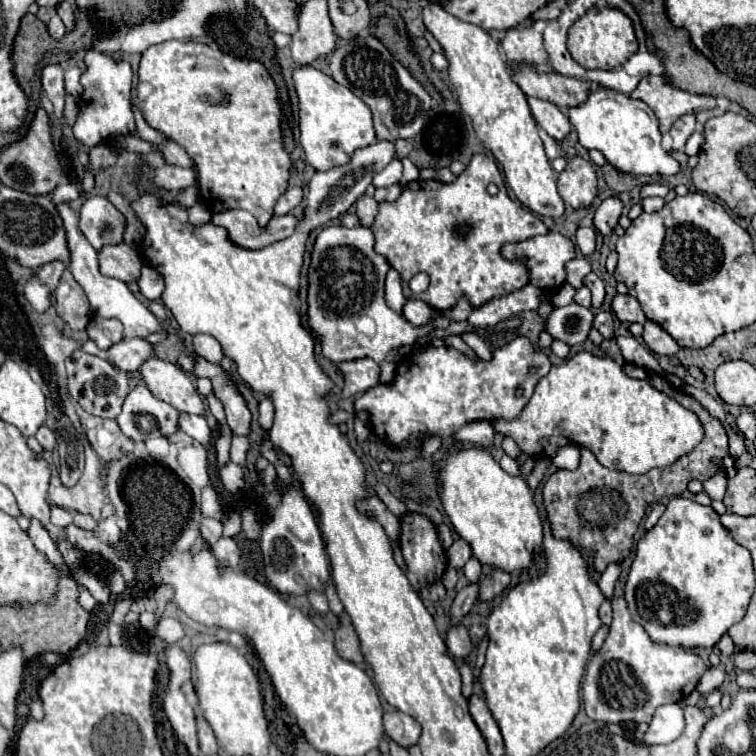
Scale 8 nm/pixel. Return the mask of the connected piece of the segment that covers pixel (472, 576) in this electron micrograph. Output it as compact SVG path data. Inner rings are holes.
M471 558L471 560L463 566L463 572L465 572L465 576L467 576L469 582L477 582L479 576L481 576L481 564L479 564L479 560L477 560L477 558Z

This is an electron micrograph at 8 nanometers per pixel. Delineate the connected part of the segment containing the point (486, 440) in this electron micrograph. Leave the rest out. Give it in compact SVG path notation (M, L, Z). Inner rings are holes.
M475 421L464 425L455 432L453 437L463 443L483 446L485 448L493 446L495 430L489 421Z

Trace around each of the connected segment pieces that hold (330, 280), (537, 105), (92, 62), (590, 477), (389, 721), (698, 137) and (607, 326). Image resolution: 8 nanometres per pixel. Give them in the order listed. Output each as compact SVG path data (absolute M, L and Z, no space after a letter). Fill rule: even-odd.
M327 226L319 232L315 240L309 266L309 328L319 336L323 356L335 364L359 358L373 358L375 362L383 362L389 350L413 346L419 338L431 334L435 330L433 320L441 318L441 312L435 312L425 326L417 328L385 304L385 274L389 270L389 262L373 250L373 244L375 244L373 232L371 228L365 226L359 228Z
M527 98L529 102L529 108L531 108L531 114L533 118L537 120L537 124L555 140L563 140L569 132L571 132L571 122L567 118L567 114L547 102L547 100L539 100L539 98Z
M93 50L87 52L85 64L87 70L81 76L85 92L83 92L83 102L79 102L79 116L73 124L73 134L85 146L97 146L97 144L109 146L113 144L115 136L135 132L135 118L131 110L133 70L129 62L117 62L111 56Z
M581 448L581 464L573 474L557 470L543 484L543 504L555 538L569 538L575 546L593 552L595 568L603 572L611 562L623 562L633 550L633 534L639 528L645 506L639 504L639 490L631 484L631 504L623 496L621 482L627 474L609 470L597 462L591 450Z
M387 712L383 716L383 728L385 728L385 734L397 742L398 745L408 749L411 746L415 746L419 742L419 736L421 736L421 726L419 722L415 722L413 718L409 718L407 714L401 714L401 712Z
M693 132L693 134L689 136L689 140L687 140L685 154L687 154L687 156L695 156L695 154L699 154L701 144L703 144L703 134L701 134L701 132Z
M599 312L599 314L595 316L593 326L601 332L601 336L603 336L605 340L613 340L613 338L615 338L615 334L613 334L613 316L611 316L611 312Z

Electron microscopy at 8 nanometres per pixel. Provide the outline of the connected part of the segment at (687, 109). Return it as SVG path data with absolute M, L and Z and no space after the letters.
M665 76L641 78L631 96L643 100L655 112L661 132L667 132L669 126L673 126L673 122L683 114L697 114L715 108L717 104L715 100L709 100L709 96L689 94L685 90L673 88Z

